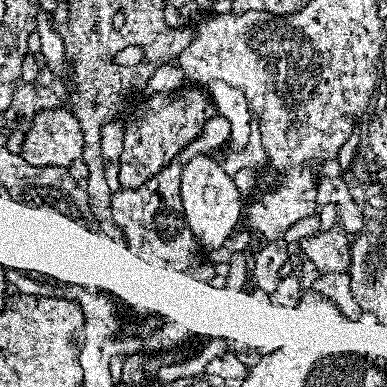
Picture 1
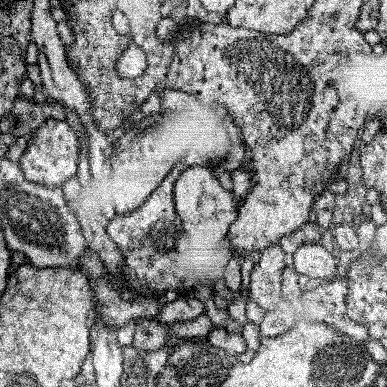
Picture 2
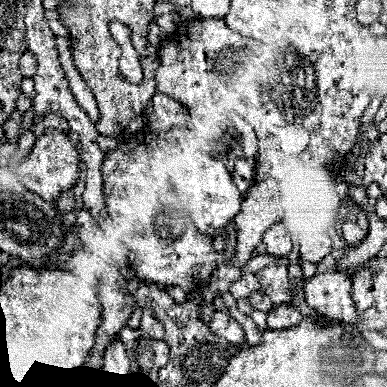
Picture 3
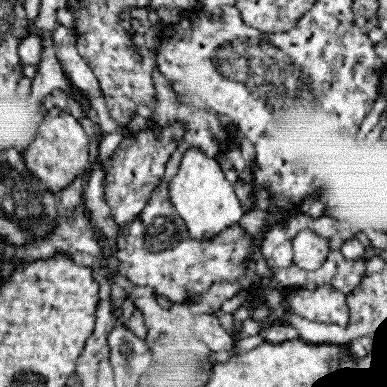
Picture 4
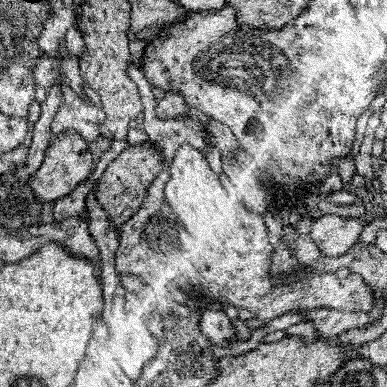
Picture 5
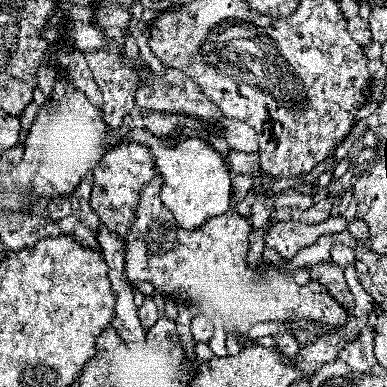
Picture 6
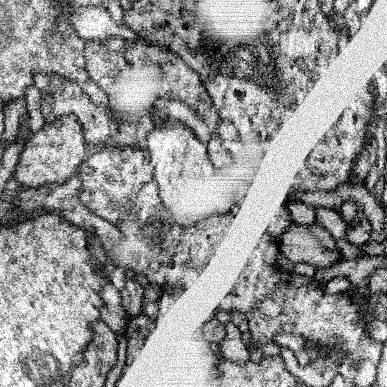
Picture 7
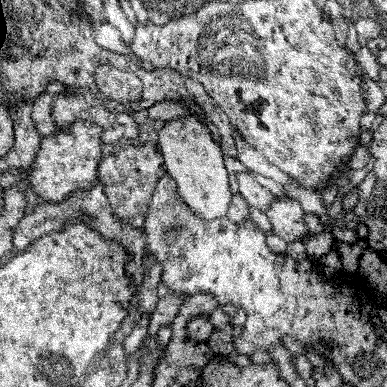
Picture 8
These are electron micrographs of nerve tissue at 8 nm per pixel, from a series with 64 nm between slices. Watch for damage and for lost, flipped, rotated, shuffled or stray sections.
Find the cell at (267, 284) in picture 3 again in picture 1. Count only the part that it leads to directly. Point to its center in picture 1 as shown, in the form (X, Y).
(267, 263)

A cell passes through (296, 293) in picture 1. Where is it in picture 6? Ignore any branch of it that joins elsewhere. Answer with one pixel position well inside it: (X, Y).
(286, 340)

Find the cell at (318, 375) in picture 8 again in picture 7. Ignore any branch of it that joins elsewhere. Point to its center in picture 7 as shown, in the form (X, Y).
(319, 373)

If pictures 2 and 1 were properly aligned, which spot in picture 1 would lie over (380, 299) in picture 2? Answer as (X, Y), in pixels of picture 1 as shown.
(386, 284)

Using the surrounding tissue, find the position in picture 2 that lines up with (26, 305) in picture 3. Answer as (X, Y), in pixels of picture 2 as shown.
(31, 295)

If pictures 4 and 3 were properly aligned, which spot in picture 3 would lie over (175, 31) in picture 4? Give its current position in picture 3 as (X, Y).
(171, 40)

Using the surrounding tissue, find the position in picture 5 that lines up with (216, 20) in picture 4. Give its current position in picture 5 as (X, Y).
(201, 27)

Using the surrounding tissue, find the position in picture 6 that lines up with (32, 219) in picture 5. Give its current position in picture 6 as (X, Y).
(34, 212)

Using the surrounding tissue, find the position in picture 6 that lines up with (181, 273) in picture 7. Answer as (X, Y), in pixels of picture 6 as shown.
(190, 281)

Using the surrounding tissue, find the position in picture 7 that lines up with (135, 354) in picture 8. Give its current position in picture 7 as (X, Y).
(125, 340)

